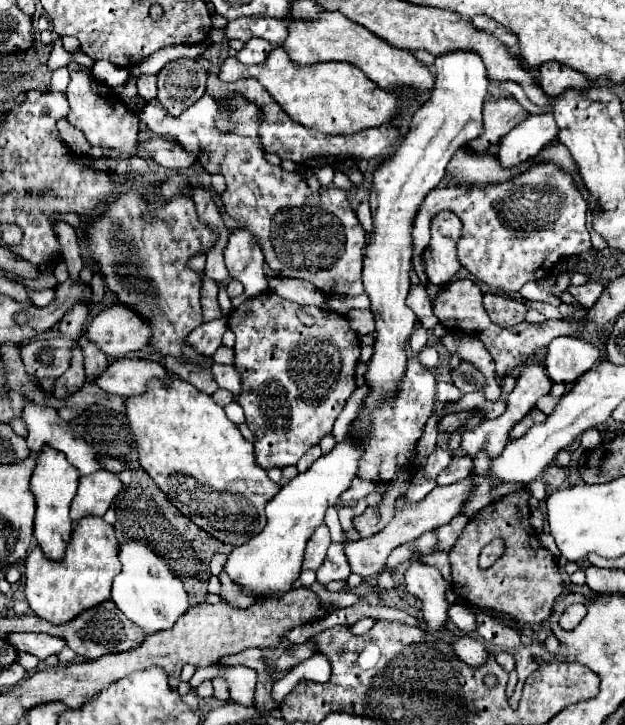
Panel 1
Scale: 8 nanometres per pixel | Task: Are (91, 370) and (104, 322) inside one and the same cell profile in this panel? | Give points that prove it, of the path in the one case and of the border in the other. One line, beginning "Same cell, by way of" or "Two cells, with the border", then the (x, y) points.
Two cells, with the border (84, 334), (93, 343), (95, 343), (95, 345), (98, 345), (98, 348), (104, 354), (106, 354), (106, 356), (109, 356), (111, 358)

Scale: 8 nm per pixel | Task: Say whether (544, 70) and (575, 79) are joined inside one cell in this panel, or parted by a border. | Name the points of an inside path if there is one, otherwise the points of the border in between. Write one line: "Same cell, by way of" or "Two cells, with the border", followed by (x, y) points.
Same cell, by way of (567, 80)

